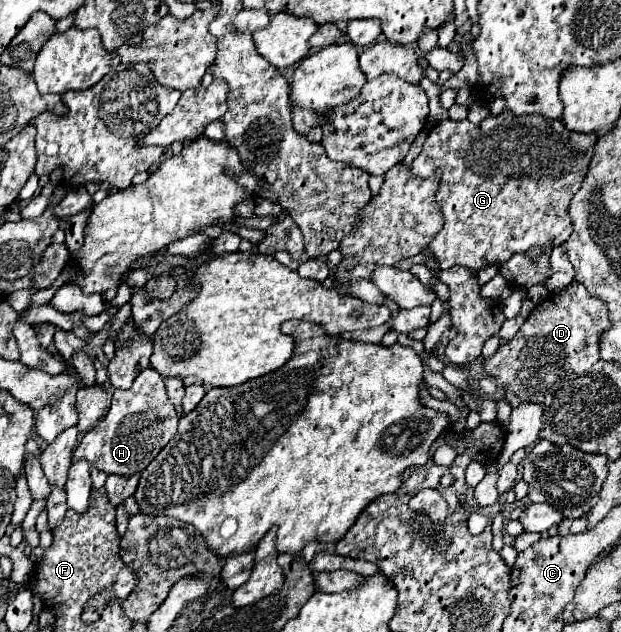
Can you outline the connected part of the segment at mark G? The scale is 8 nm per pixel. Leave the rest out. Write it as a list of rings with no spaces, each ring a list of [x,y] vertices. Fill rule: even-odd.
[[[503,110],[499,116],[489,114],[479,124],[473,124],[467,118],[435,124],[409,172],[421,180],[431,178],[435,172],[441,174],[435,202],[441,206],[443,228],[427,246],[437,258],[439,268],[447,270],[453,266],[465,266],[469,270],[481,270],[489,264],[507,262],[513,254],[527,252],[531,246],[561,246],[567,236],[571,236],[567,208],[587,174],[591,162],[589,154],[593,156],[595,142],[595,132],[571,132],[565,128],[563,120],[545,118],[541,114],[515,116],[509,110]]]

